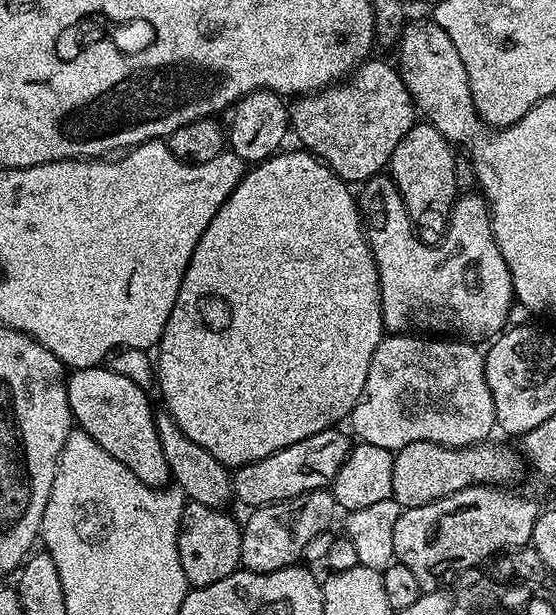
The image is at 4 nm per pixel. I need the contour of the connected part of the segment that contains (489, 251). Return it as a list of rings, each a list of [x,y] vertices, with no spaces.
[[[378,175],[369,178],[364,182],[363,189],[365,189],[365,201],[363,197],[363,213],[367,218],[367,236],[369,238],[369,246],[373,252],[373,258],[377,264],[377,270],[379,271],[379,283],[381,284],[381,310],[385,316],[385,328],[389,331],[405,331],[408,325],[422,325],[425,329],[438,329],[438,334],[449,335],[454,329],[454,334],[460,335],[462,338],[468,339],[473,343],[481,343],[484,337],[493,339],[498,336],[506,328],[509,321],[509,310],[513,308],[515,304],[515,298],[513,296],[513,277],[509,274],[509,268],[507,263],[503,259],[503,255],[499,247],[497,246],[497,240],[494,237],[493,223],[491,220],[491,214],[489,206],[484,196],[478,195],[476,192],[466,195],[458,196],[456,205],[453,206],[453,216],[449,219],[449,232],[445,235],[445,240],[440,243],[426,243],[417,236],[414,227],[413,220],[409,217],[407,207],[403,203],[401,198],[401,192],[397,190],[397,185],[394,183],[392,176]]]

